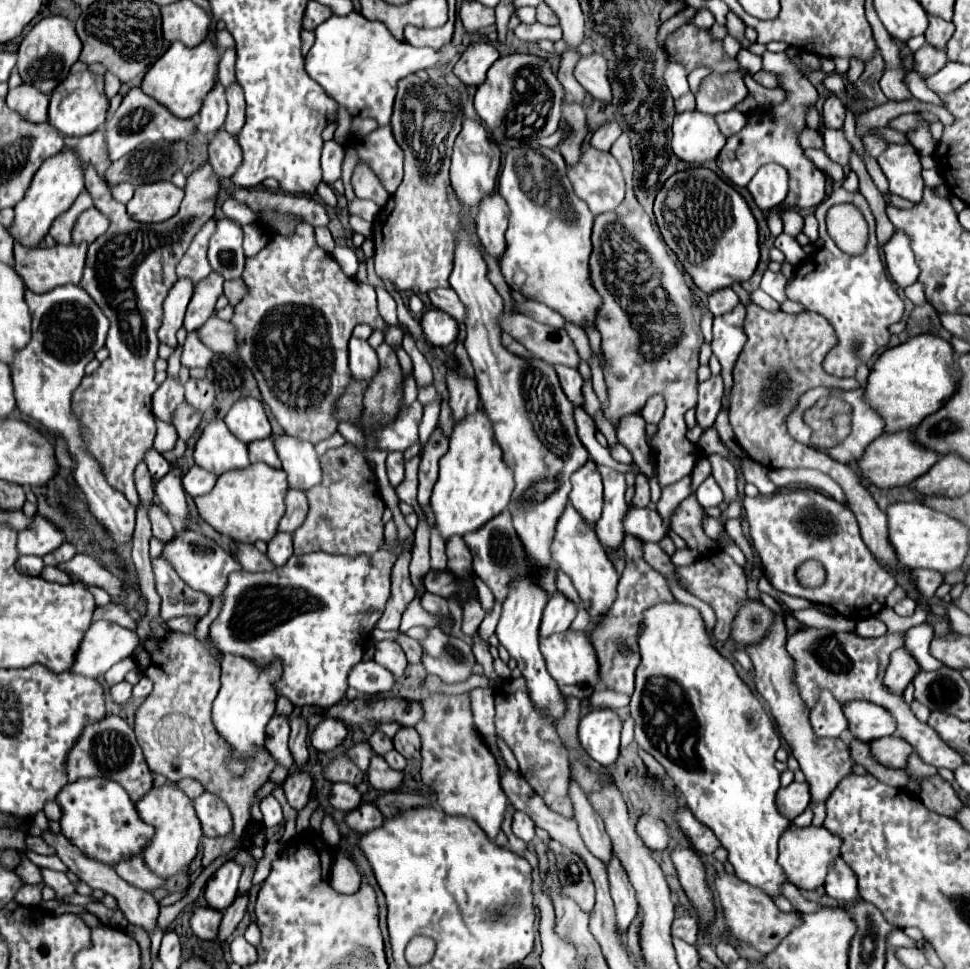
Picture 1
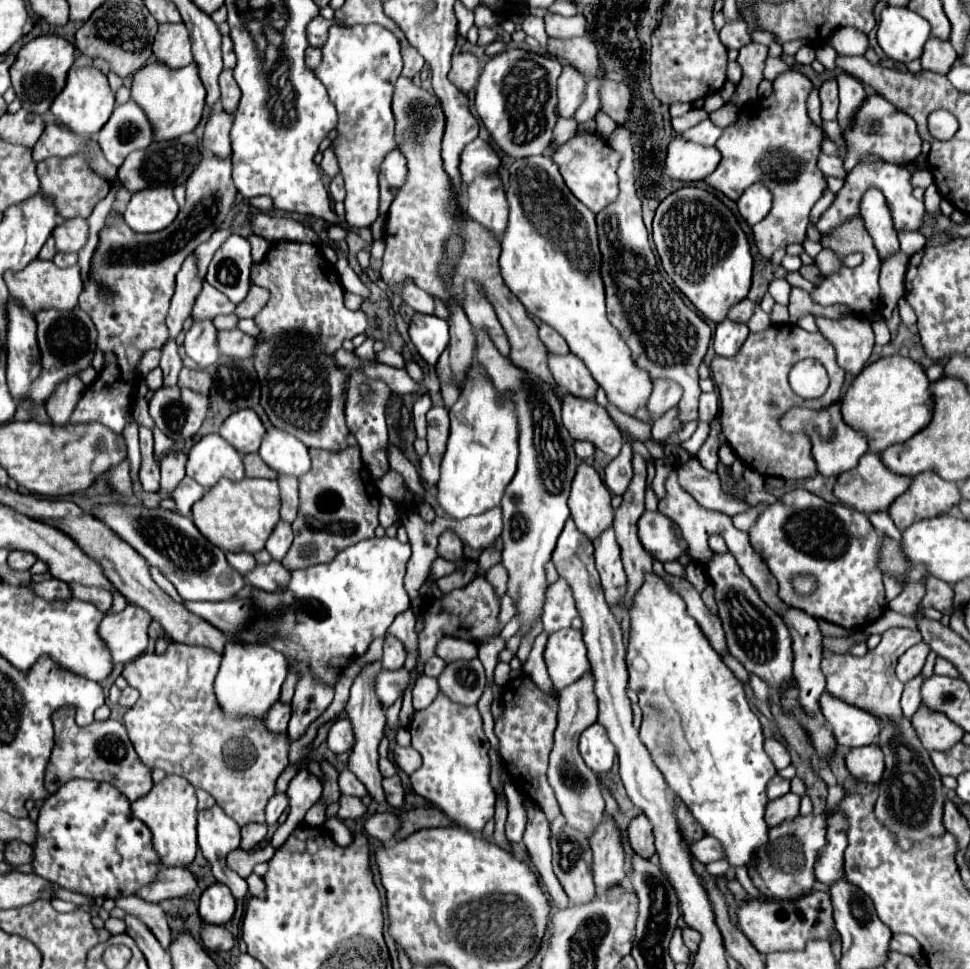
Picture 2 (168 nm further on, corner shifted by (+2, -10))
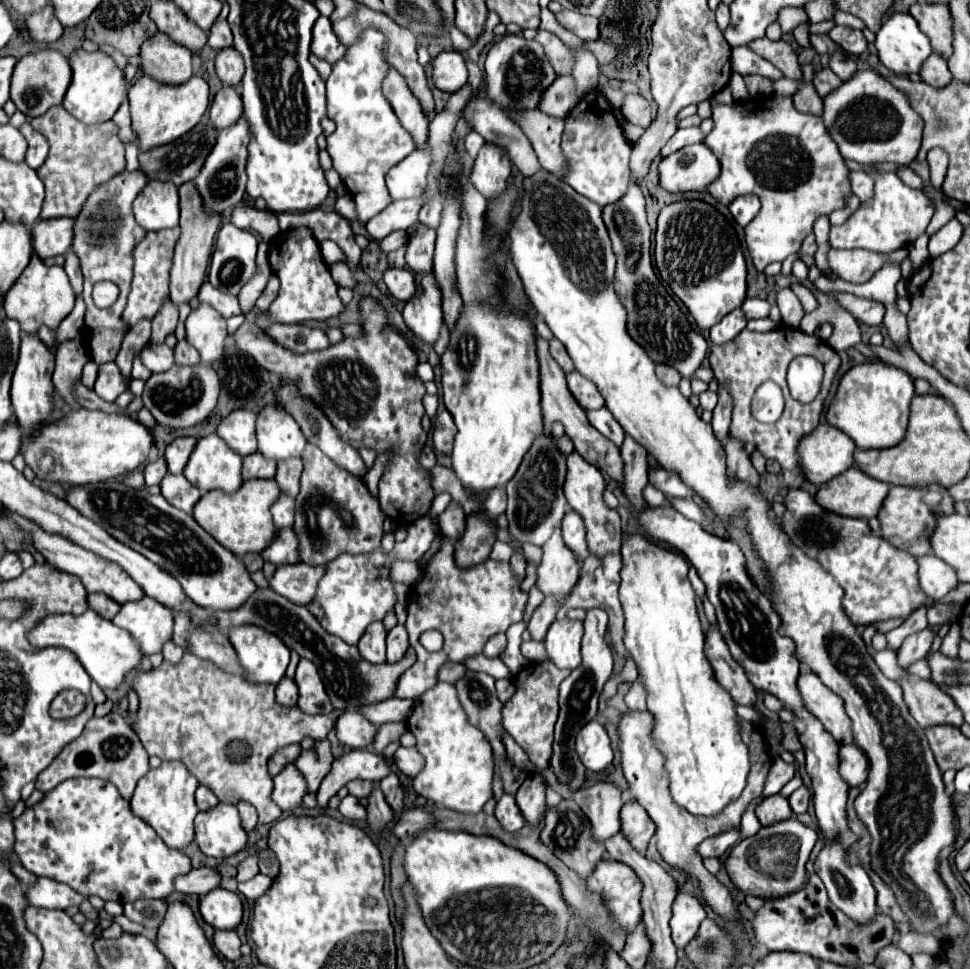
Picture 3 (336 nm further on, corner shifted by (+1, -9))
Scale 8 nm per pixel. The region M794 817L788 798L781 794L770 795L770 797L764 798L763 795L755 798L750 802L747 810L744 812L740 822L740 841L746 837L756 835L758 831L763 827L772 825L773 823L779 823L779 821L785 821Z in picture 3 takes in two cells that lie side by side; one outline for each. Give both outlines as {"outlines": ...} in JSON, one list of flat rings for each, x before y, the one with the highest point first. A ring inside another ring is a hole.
{"outlines":[[[781,794,764,798,755,810,755,815,763,827,794,817,788,798]],[[763,795,755,798,753,801,750,802,747,810,744,812,739,825,740,841,742,839,745,839,746,837,756,835,756,833,762,828,762,824,760,824,760,821,758,821,758,818,755,815,755,809,762,802,763,799]]]}

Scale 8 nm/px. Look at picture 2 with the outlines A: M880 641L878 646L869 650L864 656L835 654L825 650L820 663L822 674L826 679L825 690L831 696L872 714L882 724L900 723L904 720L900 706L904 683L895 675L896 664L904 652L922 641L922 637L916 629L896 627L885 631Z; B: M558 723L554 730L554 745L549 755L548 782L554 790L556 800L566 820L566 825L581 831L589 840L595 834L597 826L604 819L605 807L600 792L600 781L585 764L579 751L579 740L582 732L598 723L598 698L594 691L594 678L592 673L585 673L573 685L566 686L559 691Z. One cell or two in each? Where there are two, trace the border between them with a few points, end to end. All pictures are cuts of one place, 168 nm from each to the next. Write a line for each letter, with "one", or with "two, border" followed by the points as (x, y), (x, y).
A: one
B: one

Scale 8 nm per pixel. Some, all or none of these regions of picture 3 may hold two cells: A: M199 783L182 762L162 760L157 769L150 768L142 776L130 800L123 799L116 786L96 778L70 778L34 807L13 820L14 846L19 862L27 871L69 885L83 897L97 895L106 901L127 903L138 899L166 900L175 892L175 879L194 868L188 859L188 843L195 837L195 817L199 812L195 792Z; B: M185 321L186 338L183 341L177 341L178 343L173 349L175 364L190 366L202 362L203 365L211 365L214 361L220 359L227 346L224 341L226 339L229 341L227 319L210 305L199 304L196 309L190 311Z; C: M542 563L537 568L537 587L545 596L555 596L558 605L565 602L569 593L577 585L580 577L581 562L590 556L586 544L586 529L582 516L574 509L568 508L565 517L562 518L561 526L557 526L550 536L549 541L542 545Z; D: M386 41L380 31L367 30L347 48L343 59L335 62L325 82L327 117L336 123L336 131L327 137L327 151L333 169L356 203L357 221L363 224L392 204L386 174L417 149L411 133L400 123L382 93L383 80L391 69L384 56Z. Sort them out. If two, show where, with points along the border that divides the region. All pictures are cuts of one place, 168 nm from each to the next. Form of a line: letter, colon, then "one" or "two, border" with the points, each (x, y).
A: two, border (129, 800), (129, 808), (167, 846), (185, 850)
B: two, border (185, 339), (197, 351), (201, 361)
C: two, border (561, 526), (560, 530), (565, 545), (580, 562)
D: one

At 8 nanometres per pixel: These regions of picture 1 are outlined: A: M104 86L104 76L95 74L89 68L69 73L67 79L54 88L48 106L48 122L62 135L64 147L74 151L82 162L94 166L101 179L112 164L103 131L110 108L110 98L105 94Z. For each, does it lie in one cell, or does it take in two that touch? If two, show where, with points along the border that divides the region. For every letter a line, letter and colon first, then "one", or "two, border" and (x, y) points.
A: two, border (102, 129), (97, 128), (94, 131), (79, 136), (62, 135)

